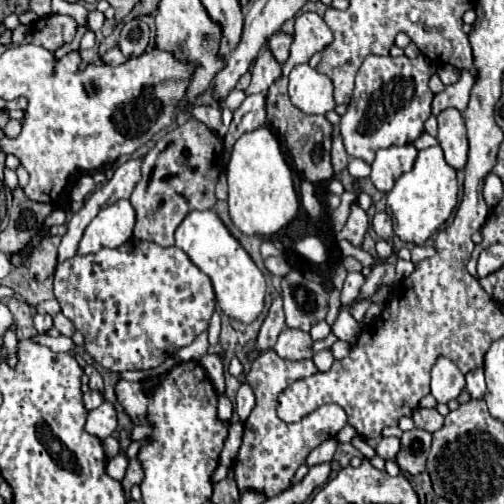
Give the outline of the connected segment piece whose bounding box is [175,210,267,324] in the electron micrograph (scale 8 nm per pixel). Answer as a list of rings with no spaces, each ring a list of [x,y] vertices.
[[[213,210],[189,212],[175,230],[175,246],[185,250],[191,262],[211,278],[217,294],[217,304],[227,316],[249,324],[261,314],[267,288],[265,276],[255,266],[251,256],[245,252],[241,242],[227,230],[227,226]]]

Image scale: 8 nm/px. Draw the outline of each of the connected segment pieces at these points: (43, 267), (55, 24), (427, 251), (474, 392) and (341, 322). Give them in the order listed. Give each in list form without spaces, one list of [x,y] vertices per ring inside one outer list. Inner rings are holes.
[[[47,236],[29,256],[29,274],[37,280],[45,280],[55,272],[57,266],[57,248],[61,236]]]
[[[51,14],[49,18],[41,20],[39,26],[41,28],[31,28],[27,32],[27,38],[31,38],[31,44],[43,46],[51,52],[73,42],[77,32],[77,22],[71,16],[59,16],[59,14]]]
[[[419,244],[419,246],[411,246],[411,262],[421,262],[421,260],[425,260],[425,258],[429,258],[429,256],[433,256],[435,254],[435,250],[431,248],[431,244]]]
[[[483,368],[471,370],[467,374],[467,392],[471,394],[471,398],[483,398],[485,396],[485,376],[483,376]]]
[[[345,306],[345,310],[339,314],[337,322],[333,324],[333,334],[335,334],[339,340],[343,340],[343,342],[353,344],[353,342],[357,340],[357,330],[359,330],[359,326],[357,326],[357,322],[351,318],[351,314],[349,314],[349,310],[347,310],[347,306]]]

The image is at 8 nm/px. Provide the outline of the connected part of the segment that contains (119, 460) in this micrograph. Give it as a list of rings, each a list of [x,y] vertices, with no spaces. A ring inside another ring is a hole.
[[[119,450],[119,454],[115,458],[109,460],[109,466],[107,466],[107,474],[115,480],[123,480],[125,476],[125,470],[129,466],[129,458],[125,454],[125,450]]]

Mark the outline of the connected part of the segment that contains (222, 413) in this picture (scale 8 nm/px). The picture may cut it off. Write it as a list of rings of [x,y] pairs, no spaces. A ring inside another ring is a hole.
[[[223,394],[223,396],[219,398],[219,404],[217,404],[217,418],[221,418],[223,422],[227,422],[227,420],[231,418],[231,414],[233,414],[233,404],[231,404],[231,400]]]

